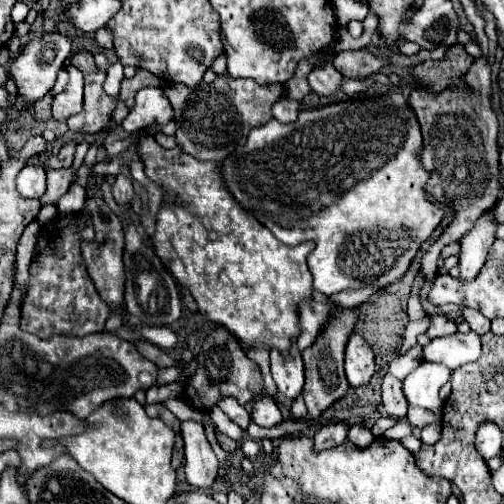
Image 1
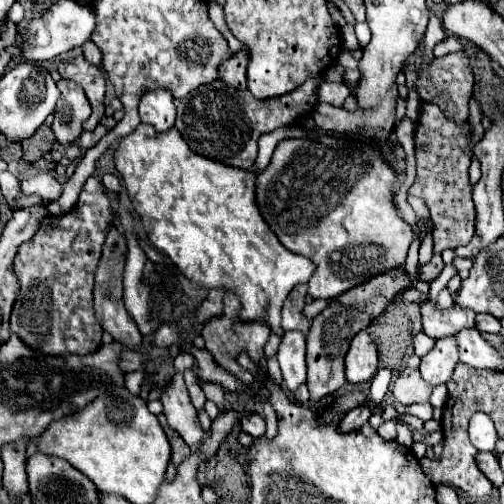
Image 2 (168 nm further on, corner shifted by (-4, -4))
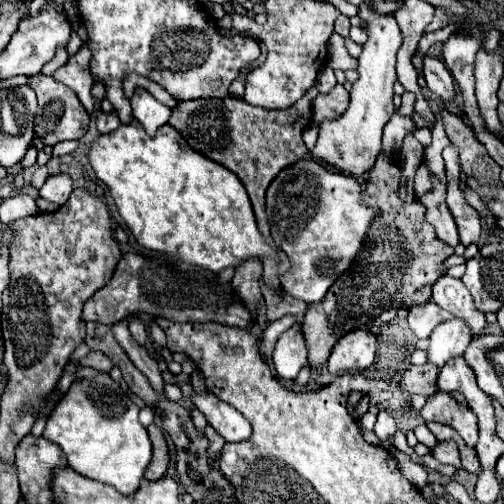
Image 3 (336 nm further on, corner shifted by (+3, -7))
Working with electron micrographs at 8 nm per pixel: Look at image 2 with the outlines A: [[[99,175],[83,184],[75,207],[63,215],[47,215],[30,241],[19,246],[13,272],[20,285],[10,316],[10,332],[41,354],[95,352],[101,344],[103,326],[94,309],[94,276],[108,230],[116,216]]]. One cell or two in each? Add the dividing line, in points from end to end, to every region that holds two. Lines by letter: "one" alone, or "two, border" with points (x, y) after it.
A: one

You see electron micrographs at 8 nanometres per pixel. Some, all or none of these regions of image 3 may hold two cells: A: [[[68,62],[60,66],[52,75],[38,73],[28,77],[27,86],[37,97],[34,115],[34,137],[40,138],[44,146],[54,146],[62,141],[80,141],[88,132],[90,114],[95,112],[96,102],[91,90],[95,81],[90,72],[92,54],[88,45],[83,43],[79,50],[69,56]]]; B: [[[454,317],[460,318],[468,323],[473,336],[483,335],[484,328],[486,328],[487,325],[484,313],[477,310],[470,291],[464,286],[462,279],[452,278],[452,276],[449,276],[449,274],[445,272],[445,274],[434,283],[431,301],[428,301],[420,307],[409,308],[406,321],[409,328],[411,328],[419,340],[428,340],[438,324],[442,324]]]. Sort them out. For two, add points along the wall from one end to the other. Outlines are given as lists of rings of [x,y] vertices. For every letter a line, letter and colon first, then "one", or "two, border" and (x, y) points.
A: two, border (52, 76), (64, 83), (75, 94), (88, 115)
B: two, border (431, 301), (433, 300), (454, 316)

